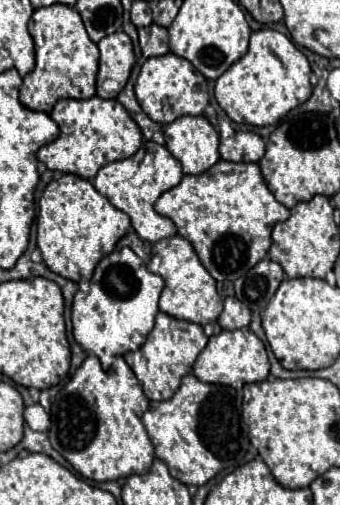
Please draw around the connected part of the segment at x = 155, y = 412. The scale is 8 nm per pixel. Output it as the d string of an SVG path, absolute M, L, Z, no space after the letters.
M186 375L172 399L150 401L148 411L142 415L142 423L154 445L156 457L168 465L170 475L186 485L204 485L220 471L242 463L240 413L242 397L236 389L208 385L194 375Z

